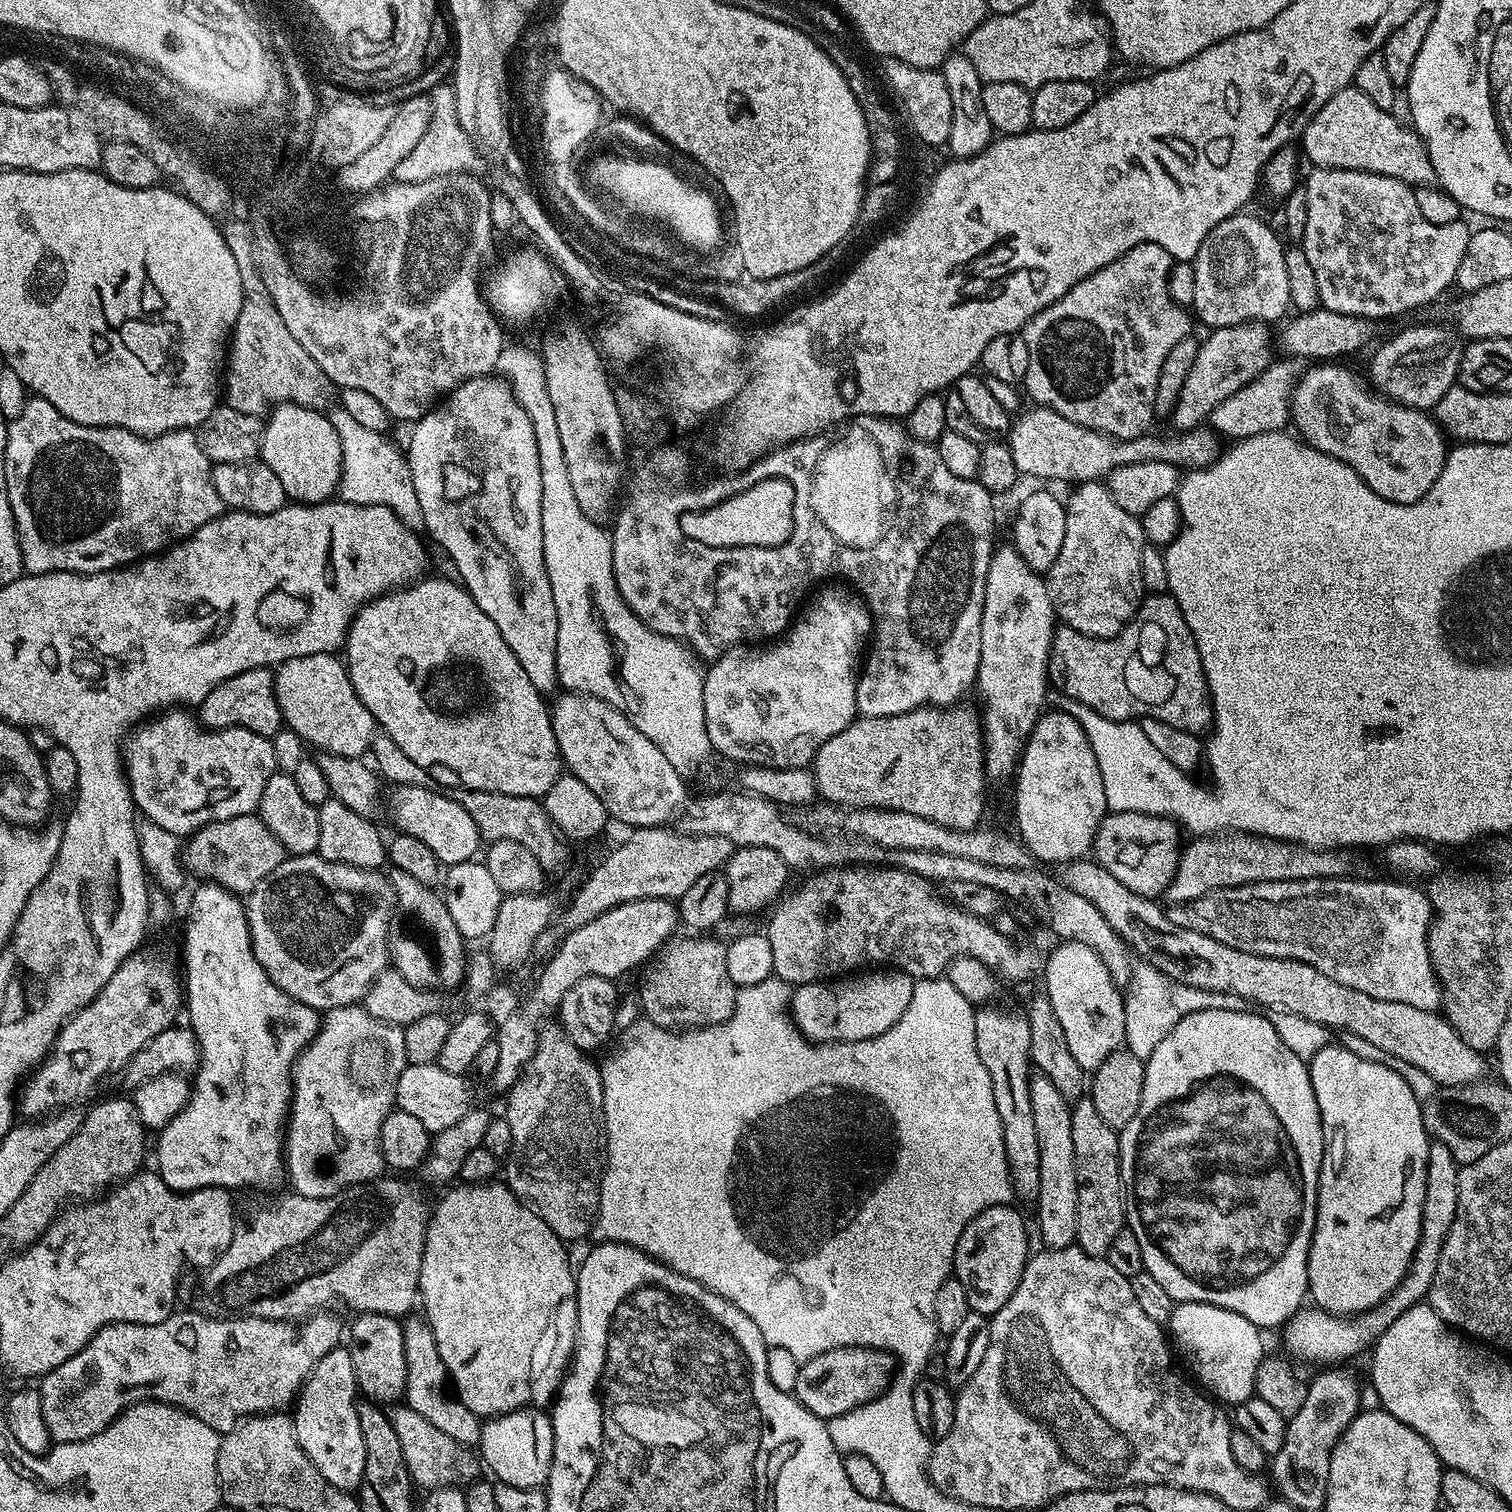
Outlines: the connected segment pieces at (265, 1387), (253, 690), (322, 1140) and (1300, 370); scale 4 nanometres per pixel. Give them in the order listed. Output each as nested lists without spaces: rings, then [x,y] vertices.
[[[321,1310],[306,1320],[289,1322],[287,1320],[267,1320],[266,1318],[254,1318],[243,1314],[235,1318],[221,1318],[218,1316],[209,1316],[203,1311],[180,1312],[168,1316],[162,1322],[157,1324],[107,1324],[100,1328],[90,1338],[90,1342],[74,1358],[62,1362],[54,1371],[48,1372],[39,1381],[40,1397],[42,1398],[42,1418],[46,1420],[46,1430],[50,1434],[52,1444],[69,1444],[70,1442],[82,1442],[94,1434],[98,1434],[107,1424],[111,1424],[121,1412],[125,1412],[131,1404],[147,1402],[151,1399],[159,1400],[162,1404],[173,1404],[175,1408],[180,1408],[188,1412],[191,1416],[196,1416],[206,1426],[210,1426],[218,1433],[226,1433],[236,1427],[245,1418],[250,1416],[259,1416],[266,1412],[279,1412],[287,1409],[300,1394],[300,1388],[304,1384],[304,1379],[310,1374],[312,1367],[330,1352],[334,1347],[341,1343],[345,1335],[346,1328],[340,1325],[340,1320],[335,1316],[335,1311]]]
[[[268,668],[246,670],[234,678],[226,678],[198,706],[198,719],[203,727],[209,730],[217,728],[245,728],[255,734],[271,738],[280,731],[282,721],[278,702],[274,694],[275,675]]]
[[[360,1006],[329,1008],[323,1013],[320,1031],[300,1053],[300,1057],[296,1059],[296,1066],[292,1069],[292,1103],[286,1125],[284,1163],[286,1165],[287,1183],[292,1183],[291,1191],[295,1195],[305,1196],[306,1198],[326,1198],[355,1184],[366,1184],[370,1180],[377,1179],[385,1171],[386,1165],[380,1153],[380,1131],[382,1130],[382,1122],[388,1117],[388,1113],[393,1111],[396,1103],[396,1083],[402,1074],[402,1070],[407,1068],[408,1065],[404,1030],[401,1025],[382,1022]]]
[[[1299,358],[1283,359],[1269,364],[1265,372],[1258,374],[1258,378],[1242,386],[1242,390],[1230,394],[1226,402],[1218,402],[1218,406],[1214,406],[1210,420],[1217,433],[1229,432],[1232,438],[1240,438],[1245,434],[1278,432],[1289,427],[1292,392],[1296,389],[1296,381],[1306,371],[1306,364]]]

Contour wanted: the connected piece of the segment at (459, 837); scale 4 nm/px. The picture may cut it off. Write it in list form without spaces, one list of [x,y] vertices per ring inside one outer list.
[[[397,784],[386,796],[386,808],[390,820],[397,824],[399,831],[406,836],[418,838],[418,842],[426,842],[430,850],[440,859],[441,865],[457,864],[473,859],[476,851],[482,848],[480,831],[474,826],[474,818],[458,806],[451,795],[435,792],[432,786],[406,786]]]

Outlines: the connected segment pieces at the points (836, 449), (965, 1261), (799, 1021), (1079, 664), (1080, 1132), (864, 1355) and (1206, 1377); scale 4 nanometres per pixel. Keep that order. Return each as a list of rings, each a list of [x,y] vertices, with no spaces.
[[[848,436],[837,444],[829,443],[812,472],[810,485],[812,508],[816,516],[834,534],[834,538],[846,548],[872,548],[882,539],[890,513],[898,503],[898,480],[892,477],[890,469],[884,465],[884,456],[872,440],[864,436]]]
[[[1011,1203],[999,1204],[977,1214],[962,1230],[951,1266],[955,1280],[962,1282],[962,1290],[966,1290],[969,1309],[989,1318],[1002,1310],[1002,1306],[1010,1302],[1010,1294],[1018,1290],[1022,1270],[1030,1255],[1024,1216],[1012,1207]]]
[[[860,970],[843,978],[818,984],[801,984],[790,1000],[792,1023],[805,1040],[818,1044],[853,1044],[886,1034],[910,1006],[914,981],[905,972],[895,970]]]
[[[1171,594],[1145,595],[1144,599],[1140,601],[1140,608],[1136,611],[1135,616],[1125,624],[1124,629],[1118,635],[1110,637],[1109,640],[1096,640],[1092,636],[1087,636],[1067,626],[1057,627],[1052,634],[1052,649],[1048,655],[1048,679],[1055,691],[1057,688],[1058,691],[1065,692],[1072,699],[1072,702],[1090,706],[1090,710],[1094,710],[1111,720],[1135,721],[1137,718],[1149,716],[1150,718],[1158,718],[1158,722],[1170,722],[1170,726],[1178,726],[1178,730],[1197,734],[1207,733],[1212,727],[1212,696],[1208,693],[1208,683],[1202,666],[1202,658],[1198,654],[1194,634],[1190,634],[1190,626],[1186,626],[1186,618],[1182,614],[1178,602]]]
[[[1091,1098],[1071,1105],[1070,1134],[1074,1134],[1074,1162],[1078,1178],[1078,1234],[1076,1244],[1086,1254],[1107,1257],[1110,1242],[1126,1227],[1124,1183],[1120,1173],[1120,1138],[1117,1129],[1106,1126]]]
[[[859,1346],[826,1350],[826,1354],[812,1356],[801,1363],[794,1395],[803,1408],[827,1422],[881,1396],[892,1383],[897,1368],[892,1353],[887,1350]]]
[[[1180,1302],[1173,1307],[1166,1328],[1178,1352],[1180,1347],[1185,1362],[1192,1367],[1195,1383],[1209,1397],[1224,1406],[1235,1406],[1252,1397],[1256,1391],[1258,1366],[1266,1355],[1261,1329],[1256,1328],[1254,1322],[1222,1306]]]

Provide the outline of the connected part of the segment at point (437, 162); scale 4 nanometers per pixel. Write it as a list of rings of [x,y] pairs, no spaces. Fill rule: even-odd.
[[[444,82],[437,86],[433,92],[430,92],[432,101],[432,121],[426,130],[424,137],[418,141],[418,146],[394,166],[392,180],[401,184],[413,184],[422,182],[427,176],[451,176],[453,174],[468,174],[473,171],[472,163],[476,160],[477,149],[474,147],[472,140],[460,128],[456,121],[456,91],[452,88],[451,83]],[[428,156],[428,164],[424,159]]]

